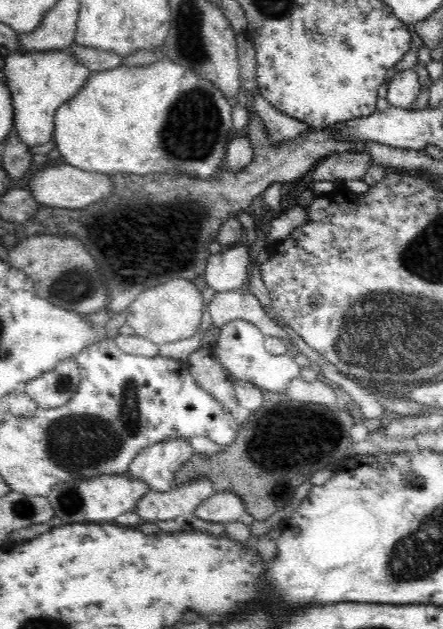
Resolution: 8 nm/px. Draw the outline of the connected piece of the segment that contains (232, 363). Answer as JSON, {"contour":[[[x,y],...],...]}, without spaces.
{"contour":[[[233,319],[220,327],[222,332],[219,339],[212,345],[213,354],[220,365],[239,380],[247,380],[271,392],[281,393],[287,389],[287,385],[299,377],[300,367],[295,363],[293,353],[290,351],[283,355],[273,355],[267,352],[264,343],[263,332],[254,324],[244,319]]]}

